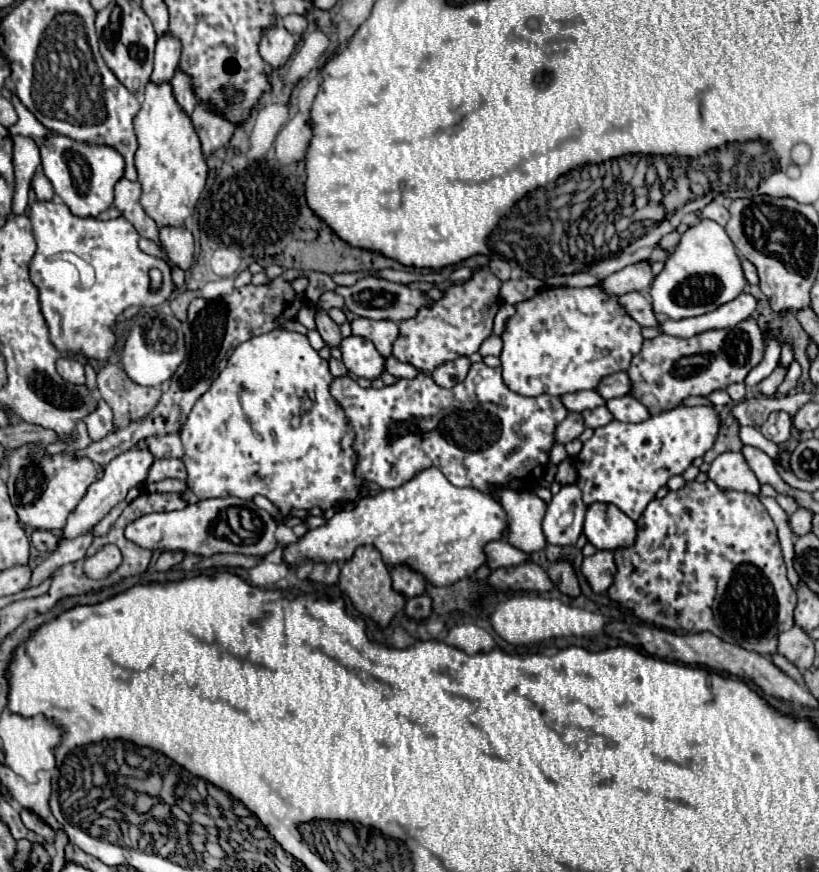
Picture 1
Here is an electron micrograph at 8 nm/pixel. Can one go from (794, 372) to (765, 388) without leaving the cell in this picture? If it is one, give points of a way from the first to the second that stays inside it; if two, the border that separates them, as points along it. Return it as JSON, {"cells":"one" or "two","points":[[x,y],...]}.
{"cells":"two","points":[[778,395],[778,387],[781,385],[781,382],[783,382],[783,380],[785,379],[788,368]]}

